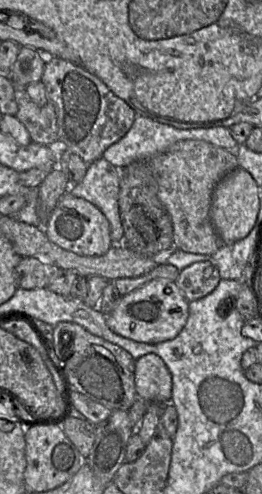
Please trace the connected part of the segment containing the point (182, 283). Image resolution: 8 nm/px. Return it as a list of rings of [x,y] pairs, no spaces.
[[[207,260],[193,263],[182,269],[175,283],[185,298],[191,302],[210,294],[220,281],[218,268]]]

